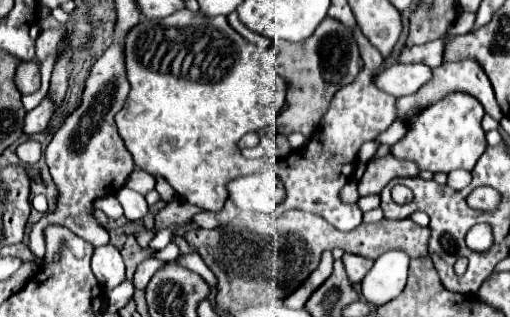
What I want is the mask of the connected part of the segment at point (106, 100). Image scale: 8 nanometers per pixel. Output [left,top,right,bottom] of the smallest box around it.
[28,41,134,257]

